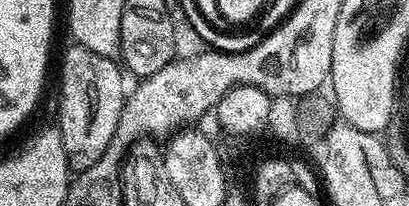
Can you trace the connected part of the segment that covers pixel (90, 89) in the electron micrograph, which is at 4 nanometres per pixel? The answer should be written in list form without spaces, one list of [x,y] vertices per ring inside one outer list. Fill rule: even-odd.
[[[73,43],[71,47],[65,50],[60,60],[58,127],[62,134],[62,146],[66,146],[68,167],[79,174],[101,160],[112,145],[124,113],[126,87],[125,73],[113,57],[94,54],[94,50],[86,50],[78,43]]]

